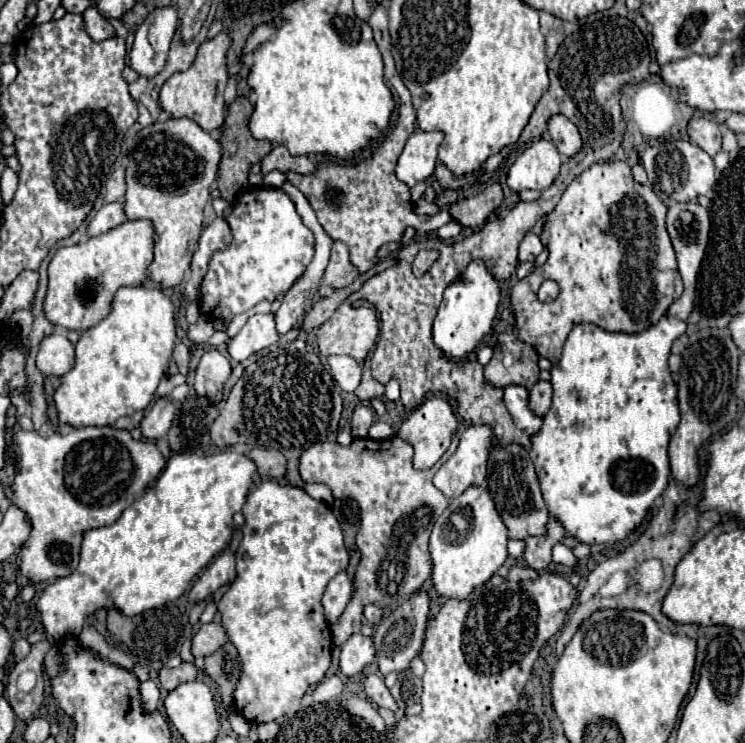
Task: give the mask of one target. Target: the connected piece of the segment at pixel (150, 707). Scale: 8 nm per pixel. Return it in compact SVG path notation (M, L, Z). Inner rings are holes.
M144 681L140 683L140 695L142 695L142 703L146 711L154 711L158 707L160 701L160 689L154 681Z

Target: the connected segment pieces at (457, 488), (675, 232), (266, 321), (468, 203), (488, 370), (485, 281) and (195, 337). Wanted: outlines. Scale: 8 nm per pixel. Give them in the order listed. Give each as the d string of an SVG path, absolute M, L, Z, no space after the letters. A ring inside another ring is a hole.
M470 425L460 435L456 453L438 469L434 485L446 497L458 497L470 485L482 485L486 479L486 465L490 447L494 445L494 431L486 425Z
M686 201L686 203L668 203L668 217L666 217L666 227L676 251L676 259L678 259L678 272L682 275L684 281L684 293L680 295L680 299L676 299L668 313L686 321L692 307L696 302L696 281L698 281L698 271L702 267L702 259L710 241L710 213L708 209L704 209L698 201Z
M260 313L252 315L246 325L240 329L240 333L230 339L228 343L228 353L234 361L244 361L252 353L258 353L272 343L276 343L278 333L274 327L274 315L272 313Z
M492 183L476 197L454 203L450 207L450 213L454 221L462 223L468 229L476 229L476 227L482 227L500 209L502 201L504 201L504 193L500 183Z
M516 331L498 335L494 357L484 367L484 377L494 387L506 387L510 383L522 385L530 391L538 381L538 353L532 345L522 343Z
M472 261L464 275L444 291L444 301L434 319L434 345L442 351L442 355L452 361L466 359L478 347L484 335L490 333L498 301L498 281L486 271L482 261Z
M200 315L200 321L196 325L190 325L190 331L188 331L188 337L196 343L202 343L202 341L208 341L208 337L214 333L214 327L212 327L212 321L206 319L204 315Z

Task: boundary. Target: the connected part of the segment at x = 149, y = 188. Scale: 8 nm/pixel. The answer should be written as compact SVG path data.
M188 117L156 121L140 131L140 139L128 153L126 167L126 217L150 219L156 229L154 263L150 279L164 289L180 287L194 255L194 229L200 231L210 185L216 179L222 145Z

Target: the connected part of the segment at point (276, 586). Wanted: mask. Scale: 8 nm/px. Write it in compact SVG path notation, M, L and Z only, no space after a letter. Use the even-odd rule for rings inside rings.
M264 481L248 495L242 513L246 525L236 553L238 579L220 599L218 611L222 613L222 625L228 631L228 637L242 659L242 677L234 691L236 707L248 721L268 723L294 715L300 709L302 695L310 685L322 681L332 663L332 631L322 611L322 595L326 583L348 567L350 555L344 547L340 523L330 507L312 499L304 489Z

